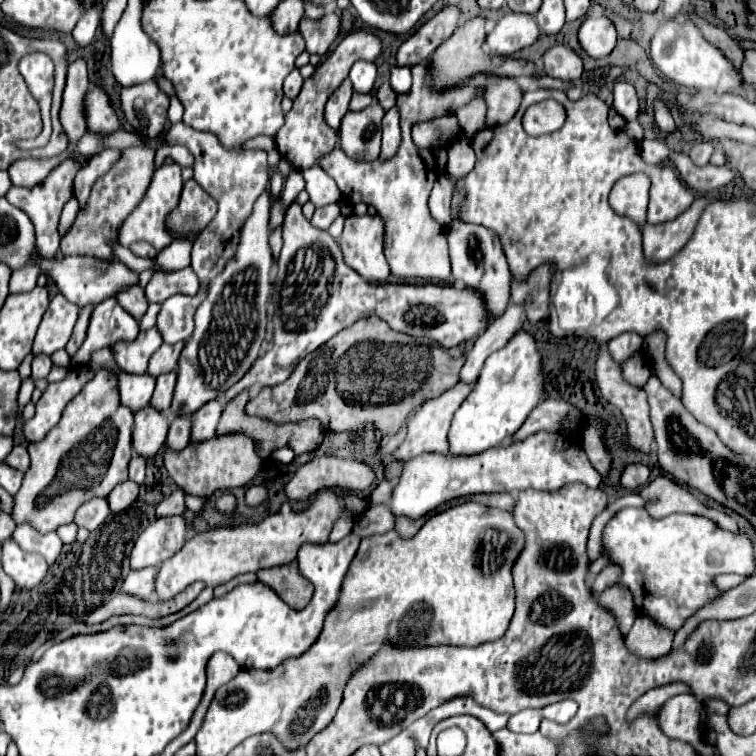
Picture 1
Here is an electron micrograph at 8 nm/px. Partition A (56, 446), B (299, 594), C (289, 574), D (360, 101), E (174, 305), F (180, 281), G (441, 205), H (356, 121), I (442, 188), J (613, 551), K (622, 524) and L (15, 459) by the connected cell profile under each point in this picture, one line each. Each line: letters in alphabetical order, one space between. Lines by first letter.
A
B C
D
E
F
G I
H
J K
L

